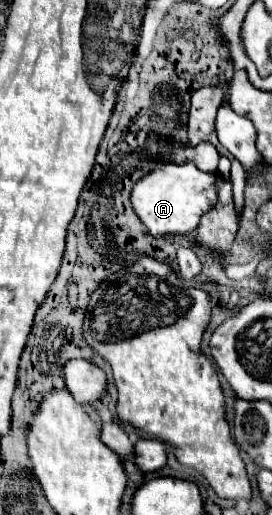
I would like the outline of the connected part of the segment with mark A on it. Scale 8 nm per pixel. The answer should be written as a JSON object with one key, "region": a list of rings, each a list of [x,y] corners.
{"region":[[[167,163],[145,175],[131,193],[131,203],[139,219],[147,225],[151,235],[185,235],[199,227],[199,219],[203,213],[211,211],[217,201],[217,173],[203,173],[195,163],[175,165]]]}

